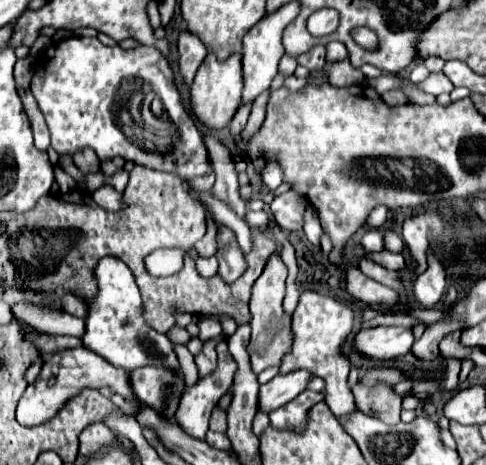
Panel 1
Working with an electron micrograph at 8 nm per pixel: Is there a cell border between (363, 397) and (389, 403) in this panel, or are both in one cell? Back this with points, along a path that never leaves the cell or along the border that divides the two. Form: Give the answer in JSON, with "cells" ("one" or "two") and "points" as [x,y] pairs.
{"cells":"one","points":[[375,397]]}

